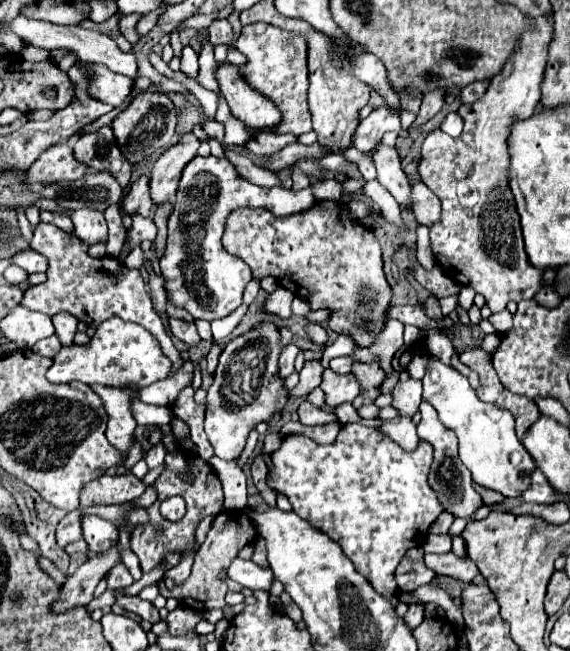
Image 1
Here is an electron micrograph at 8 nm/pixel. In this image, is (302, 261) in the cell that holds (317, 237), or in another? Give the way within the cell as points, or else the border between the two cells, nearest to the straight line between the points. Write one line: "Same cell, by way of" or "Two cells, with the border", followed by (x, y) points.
Same cell, by way of (307, 249)

